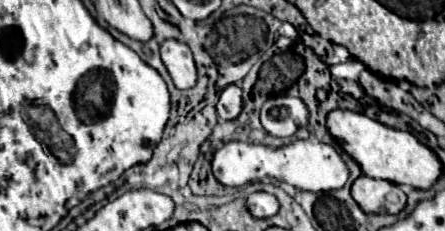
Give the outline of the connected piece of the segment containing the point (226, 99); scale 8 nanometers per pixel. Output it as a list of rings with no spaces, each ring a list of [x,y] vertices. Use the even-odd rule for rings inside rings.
[[[229,84],[221,96],[219,96],[219,102],[217,102],[217,114],[223,118],[223,120],[233,120],[239,116],[243,108],[243,100],[241,100],[241,88],[237,84]]]

